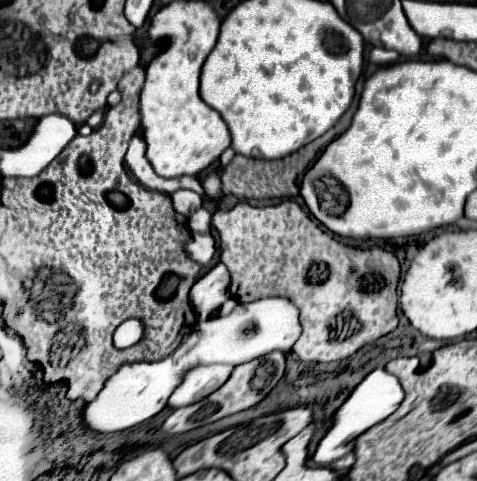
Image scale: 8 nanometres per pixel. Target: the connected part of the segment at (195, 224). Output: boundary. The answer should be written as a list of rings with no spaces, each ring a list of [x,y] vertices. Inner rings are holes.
[[[201,207],[189,217],[189,229],[196,233],[208,233],[208,230],[211,230],[211,219],[211,212]]]

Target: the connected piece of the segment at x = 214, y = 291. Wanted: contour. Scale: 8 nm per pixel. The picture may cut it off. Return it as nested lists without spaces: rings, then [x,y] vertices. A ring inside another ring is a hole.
[[[223,263],[213,267],[205,277],[201,277],[191,287],[191,305],[199,321],[205,321],[213,311],[217,311],[225,299],[229,299],[229,271]]]

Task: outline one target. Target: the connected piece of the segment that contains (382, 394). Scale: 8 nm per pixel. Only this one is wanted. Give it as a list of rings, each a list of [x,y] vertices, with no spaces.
[[[383,367],[373,369],[351,393],[349,397],[343,401],[343,405],[333,413],[333,425],[327,429],[327,433],[321,437],[321,441],[317,443],[315,453],[311,455],[311,459],[315,459],[315,463],[327,465],[343,455],[347,455],[349,451],[353,451],[353,439],[359,437],[363,431],[367,431],[369,427],[377,425],[379,421],[383,421],[385,417],[389,417],[399,403],[403,401],[403,389],[397,381],[395,375],[387,373]]]

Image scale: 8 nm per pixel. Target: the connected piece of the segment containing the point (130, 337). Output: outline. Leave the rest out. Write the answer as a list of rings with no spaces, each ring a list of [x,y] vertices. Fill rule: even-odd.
[[[128,319],[114,331],[113,343],[116,348],[127,348],[131,346],[131,342],[140,341],[141,337],[143,337],[143,323],[138,319]]]

